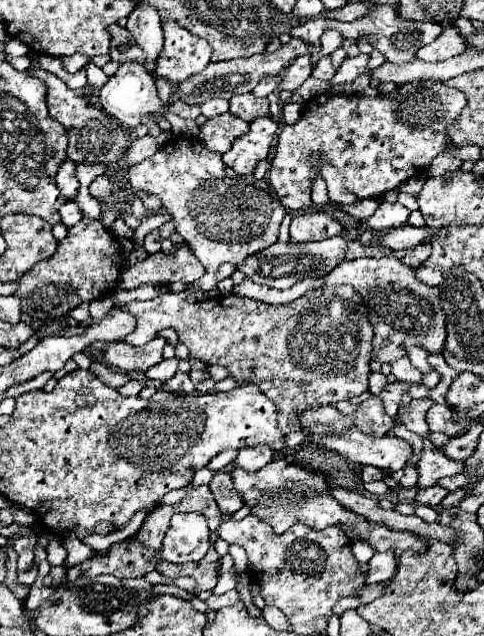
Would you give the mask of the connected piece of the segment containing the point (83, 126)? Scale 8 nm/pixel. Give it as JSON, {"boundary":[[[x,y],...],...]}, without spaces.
{"boundary":[[[42,68],[26,70],[26,72],[34,74],[36,78],[40,78],[46,84],[46,88],[48,88],[46,104],[48,104],[50,116],[54,120],[58,120],[70,134],[70,142],[68,142],[68,150],[66,150],[68,160],[80,162],[80,164],[114,164],[126,154],[128,146],[132,144],[130,132],[120,122],[116,122],[116,118],[112,118],[104,110],[92,106],[86,96],[80,96],[74,90],[70,90],[52,72],[42,70]]]}

